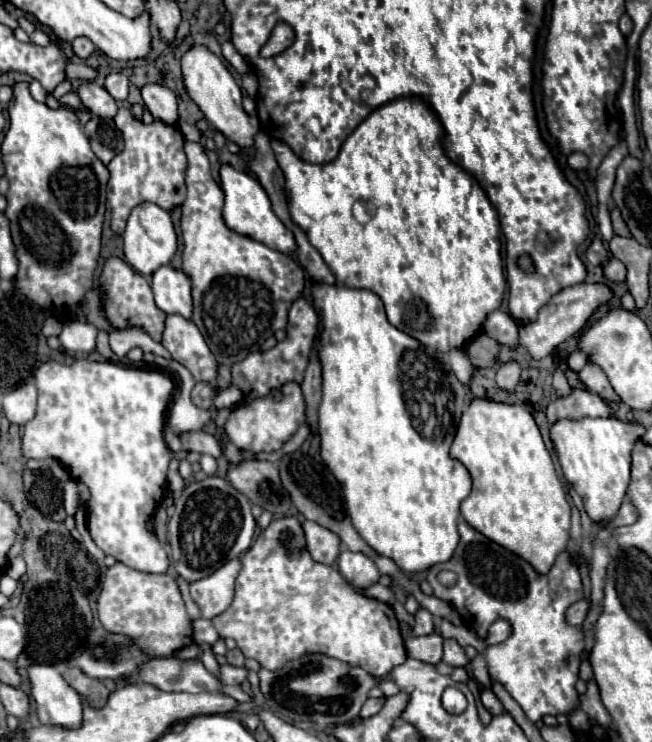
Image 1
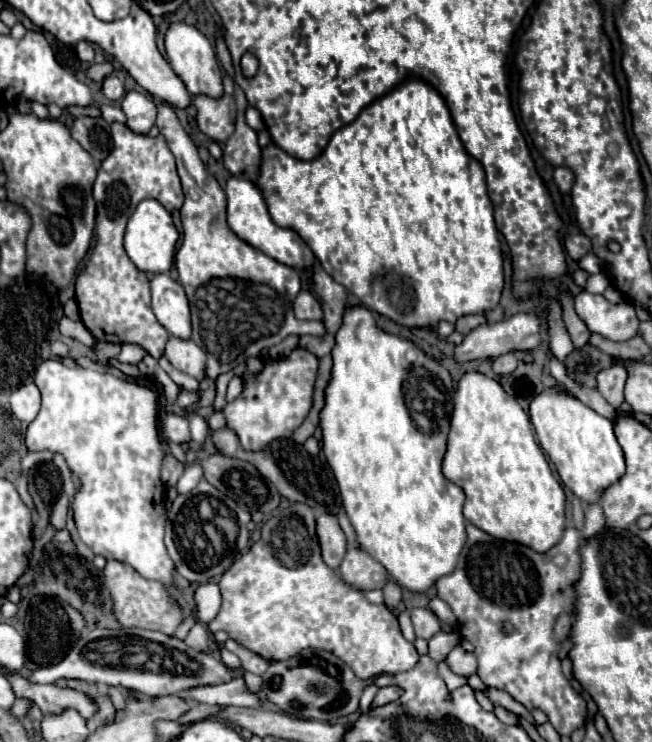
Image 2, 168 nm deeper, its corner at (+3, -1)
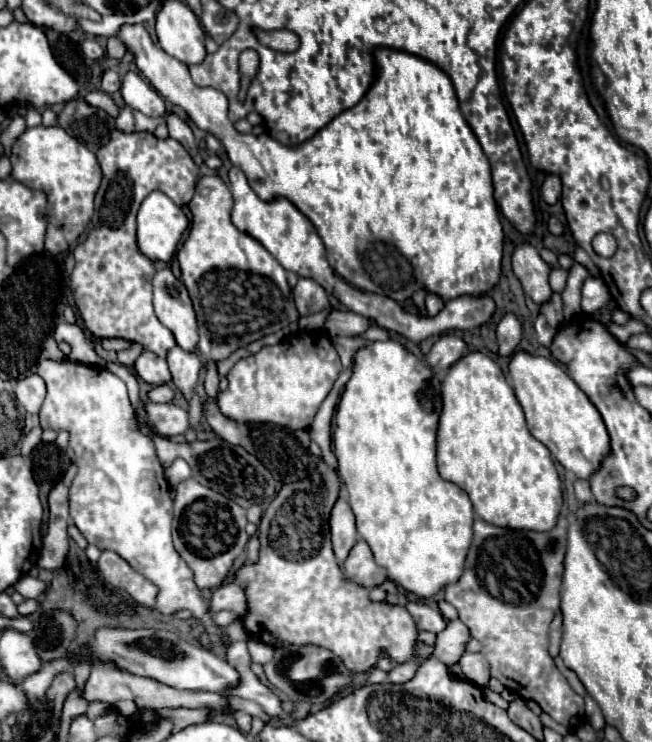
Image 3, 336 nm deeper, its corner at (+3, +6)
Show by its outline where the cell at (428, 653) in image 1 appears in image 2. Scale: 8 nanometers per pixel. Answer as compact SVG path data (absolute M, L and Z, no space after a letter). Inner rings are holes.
M438 632L428 644L430 644L428 656L434 658L436 662L442 662L448 656L448 652L460 644L460 636L456 632Z

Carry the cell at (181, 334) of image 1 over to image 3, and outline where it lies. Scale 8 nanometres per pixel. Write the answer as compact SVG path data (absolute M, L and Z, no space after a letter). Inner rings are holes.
M172 347L168 351L168 367L172 373L174 385L184 393L186 399L194 395L194 387L198 381L198 369L202 367L196 351L184 351L182 347Z

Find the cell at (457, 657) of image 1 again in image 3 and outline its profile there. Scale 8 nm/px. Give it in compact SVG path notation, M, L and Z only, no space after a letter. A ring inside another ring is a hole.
M466 651L460 661L458 661L462 673L472 681L476 683L478 687L484 687L490 679L490 671L488 671L488 661L484 659L482 653L470 653Z

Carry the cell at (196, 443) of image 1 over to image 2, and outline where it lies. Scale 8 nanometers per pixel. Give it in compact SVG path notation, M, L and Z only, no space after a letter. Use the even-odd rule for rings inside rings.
M168 412L160 424L162 428L162 434L180 444L180 442L190 442L190 430L188 430L188 418L186 416L180 416L180 414L174 414L174 412Z

